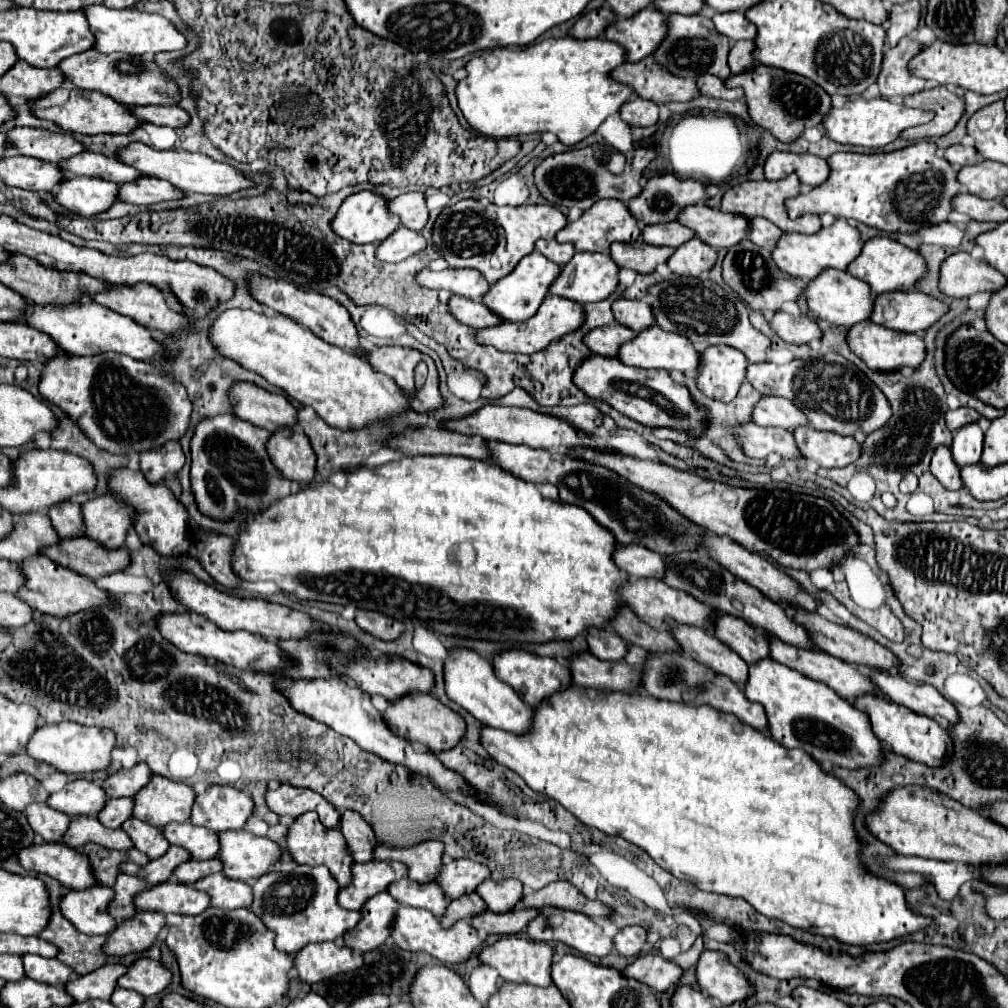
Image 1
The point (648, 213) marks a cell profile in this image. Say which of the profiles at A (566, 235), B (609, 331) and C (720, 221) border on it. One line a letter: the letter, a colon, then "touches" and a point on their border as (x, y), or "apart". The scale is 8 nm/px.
A: touches (632, 215)
B: apart
C: touches (685, 206)

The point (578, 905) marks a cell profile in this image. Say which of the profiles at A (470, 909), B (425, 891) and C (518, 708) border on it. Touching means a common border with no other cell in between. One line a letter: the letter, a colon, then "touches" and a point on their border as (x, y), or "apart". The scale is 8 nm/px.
A: apart
B: apart
C: apart

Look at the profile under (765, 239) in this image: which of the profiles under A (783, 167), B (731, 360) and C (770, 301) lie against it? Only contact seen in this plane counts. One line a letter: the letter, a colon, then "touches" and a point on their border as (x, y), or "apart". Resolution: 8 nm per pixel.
A: apart
B: apart
C: touches (757, 244)

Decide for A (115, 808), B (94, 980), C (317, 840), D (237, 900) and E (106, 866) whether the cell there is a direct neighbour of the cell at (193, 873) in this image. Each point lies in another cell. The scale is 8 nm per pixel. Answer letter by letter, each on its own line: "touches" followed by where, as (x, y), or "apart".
A: apart
B: apart
C: apart
D: touches (206, 876)
E: apart

